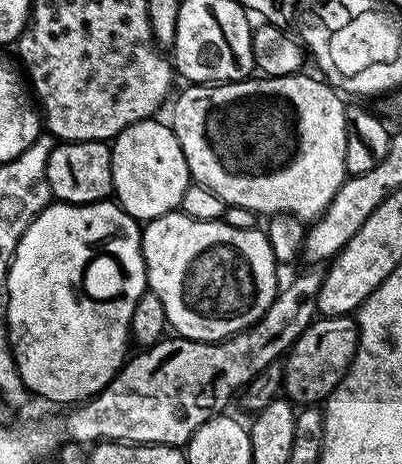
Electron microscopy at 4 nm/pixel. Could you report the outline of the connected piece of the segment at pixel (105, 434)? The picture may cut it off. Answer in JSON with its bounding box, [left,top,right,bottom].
[63,268,324,448]

